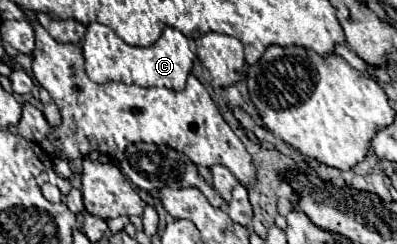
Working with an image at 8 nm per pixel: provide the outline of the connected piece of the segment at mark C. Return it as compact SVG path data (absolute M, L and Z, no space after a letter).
M101 23L87 25L87 33L83 41L83 57L85 57L87 77L95 83L121 81L127 85L167 87L175 91L181 91L185 87L187 75L191 73L195 61L195 53L189 47L189 39L173 27L167 27L161 33L159 41L153 43L151 47L131 47Z

